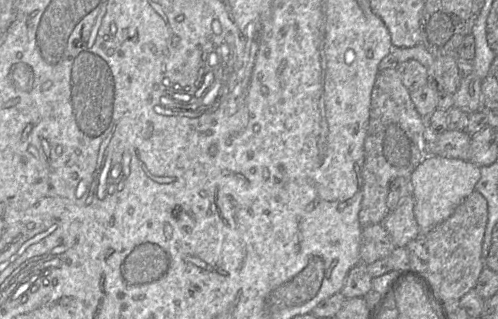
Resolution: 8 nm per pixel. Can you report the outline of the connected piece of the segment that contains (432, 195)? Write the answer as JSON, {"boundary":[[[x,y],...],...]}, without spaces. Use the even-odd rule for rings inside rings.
{"boundary":[[[438,155],[423,158],[409,177],[420,236],[426,235],[448,219],[460,203],[475,190],[481,177],[480,168],[468,160],[449,159]]]}

